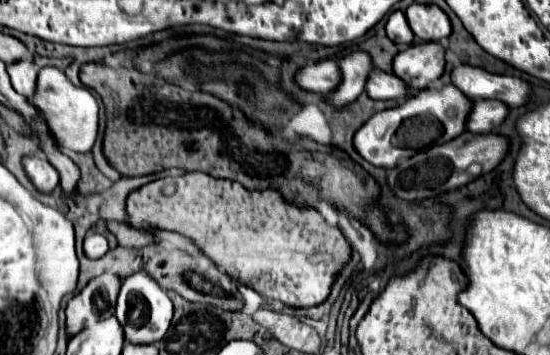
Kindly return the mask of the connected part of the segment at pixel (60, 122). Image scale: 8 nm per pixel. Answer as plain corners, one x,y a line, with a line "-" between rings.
42,67
38,73
36,95
28,101
38,109
42,109
42,115
50,127
50,133
58,139
60,147
66,147
78,153
92,151
98,137
100,105
88,87
74,85
58,67

